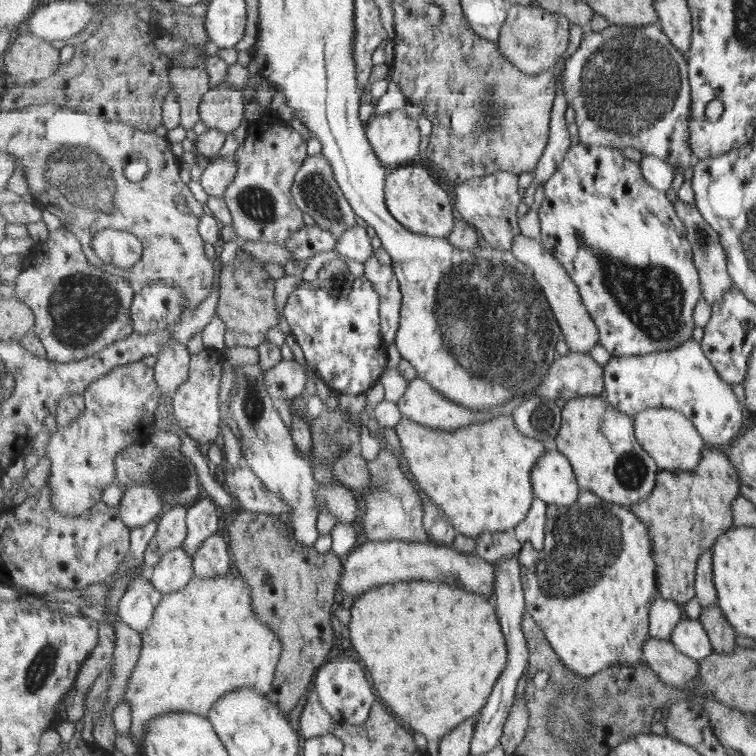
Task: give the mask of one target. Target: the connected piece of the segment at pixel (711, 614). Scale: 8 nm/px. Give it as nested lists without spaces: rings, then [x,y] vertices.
[[[717,601],[709,608],[702,608],[699,619],[708,632],[715,652],[730,654],[736,650],[738,634]]]

